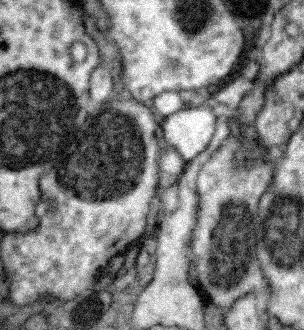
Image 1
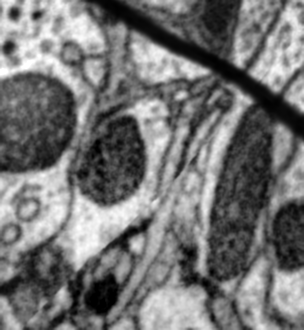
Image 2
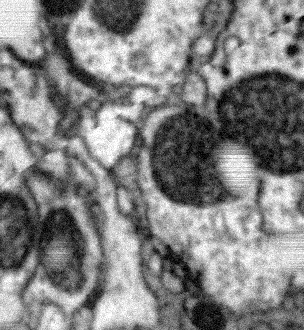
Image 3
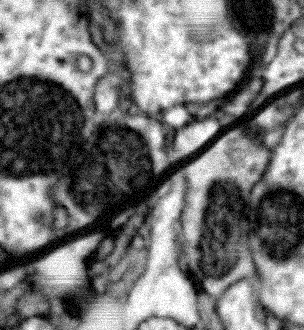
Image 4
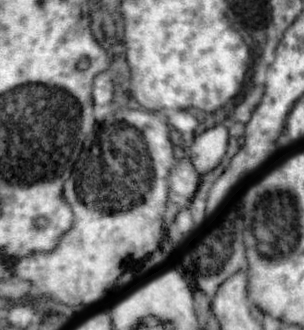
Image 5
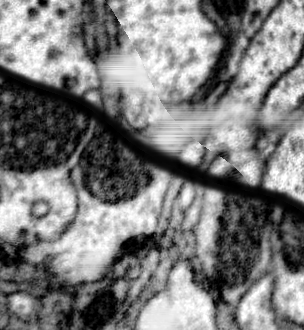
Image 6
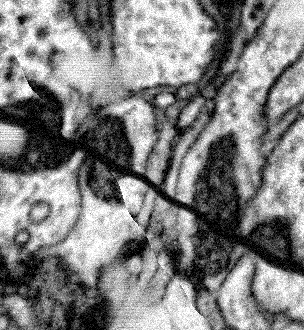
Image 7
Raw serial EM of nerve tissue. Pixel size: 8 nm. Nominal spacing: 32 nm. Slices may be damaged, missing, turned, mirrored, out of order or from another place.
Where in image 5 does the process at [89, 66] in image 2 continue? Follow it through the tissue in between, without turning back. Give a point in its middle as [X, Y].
[103, 83]

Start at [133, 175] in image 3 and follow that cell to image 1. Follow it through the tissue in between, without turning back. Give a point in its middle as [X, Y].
[171, 165]

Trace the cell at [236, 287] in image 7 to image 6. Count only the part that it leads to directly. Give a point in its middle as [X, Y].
[257, 319]

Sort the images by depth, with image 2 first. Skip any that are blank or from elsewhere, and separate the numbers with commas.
2, 7, 6, 5, 4, 1, 3

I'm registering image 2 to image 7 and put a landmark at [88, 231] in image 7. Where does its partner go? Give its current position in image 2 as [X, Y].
[76, 229]

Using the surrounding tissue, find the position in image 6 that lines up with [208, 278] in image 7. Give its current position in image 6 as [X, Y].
[225, 293]

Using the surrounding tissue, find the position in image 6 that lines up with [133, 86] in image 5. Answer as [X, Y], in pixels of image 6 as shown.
[123, 107]

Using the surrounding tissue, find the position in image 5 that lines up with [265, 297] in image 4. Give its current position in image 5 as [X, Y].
[260, 292]

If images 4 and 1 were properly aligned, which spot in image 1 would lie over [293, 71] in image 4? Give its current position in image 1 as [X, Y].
[285, 56]

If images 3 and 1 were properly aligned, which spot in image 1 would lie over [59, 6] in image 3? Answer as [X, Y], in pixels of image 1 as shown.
[251, 11]

